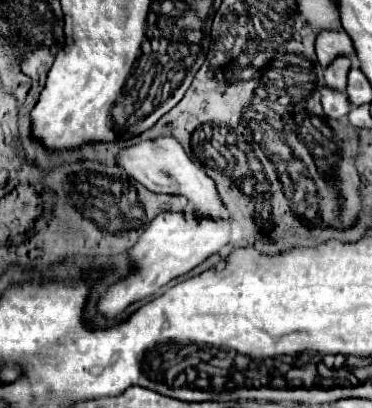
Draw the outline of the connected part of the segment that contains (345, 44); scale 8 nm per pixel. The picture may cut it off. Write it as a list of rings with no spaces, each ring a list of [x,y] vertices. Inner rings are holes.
[[[323,31],[317,37],[315,49],[317,49],[317,55],[319,55],[319,63],[323,67],[327,67],[331,63],[331,59],[337,59],[341,55],[349,57],[349,55],[355,53],[351,37],[347,33],[337,33],[337,31]]]

